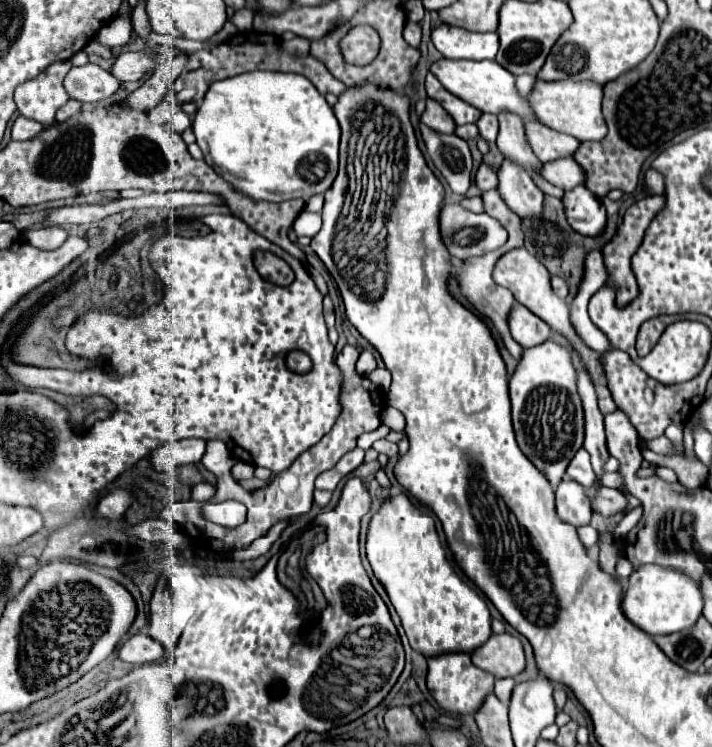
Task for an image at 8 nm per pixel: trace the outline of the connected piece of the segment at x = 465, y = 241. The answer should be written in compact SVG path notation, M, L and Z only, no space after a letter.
M442 205L440 209L440 235L450 255L458 259L468 259L476 255L484 255L506 243L506 229L486 213L466 211L462 205Z

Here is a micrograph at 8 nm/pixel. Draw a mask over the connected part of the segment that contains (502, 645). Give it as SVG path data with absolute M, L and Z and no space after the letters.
M508 633L492 635L480 649L472 651L470 657L478 669L492 673L496 679L514 677L522 673L526 665L520 639Z

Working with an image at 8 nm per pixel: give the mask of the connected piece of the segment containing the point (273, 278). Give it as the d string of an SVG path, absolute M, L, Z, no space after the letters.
M258 251L254 257L254 265L256 265L258 273L262 275L262 279L266 279L270 283L290 285L294 281L294 271L290 269L290 265L272 253Z

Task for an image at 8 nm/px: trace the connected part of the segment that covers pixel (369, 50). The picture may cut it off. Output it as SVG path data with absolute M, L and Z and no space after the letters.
M358 25L342 37L340 49L344 61L348 59L354 65L366 65L380 51L380 37L370 25Z

